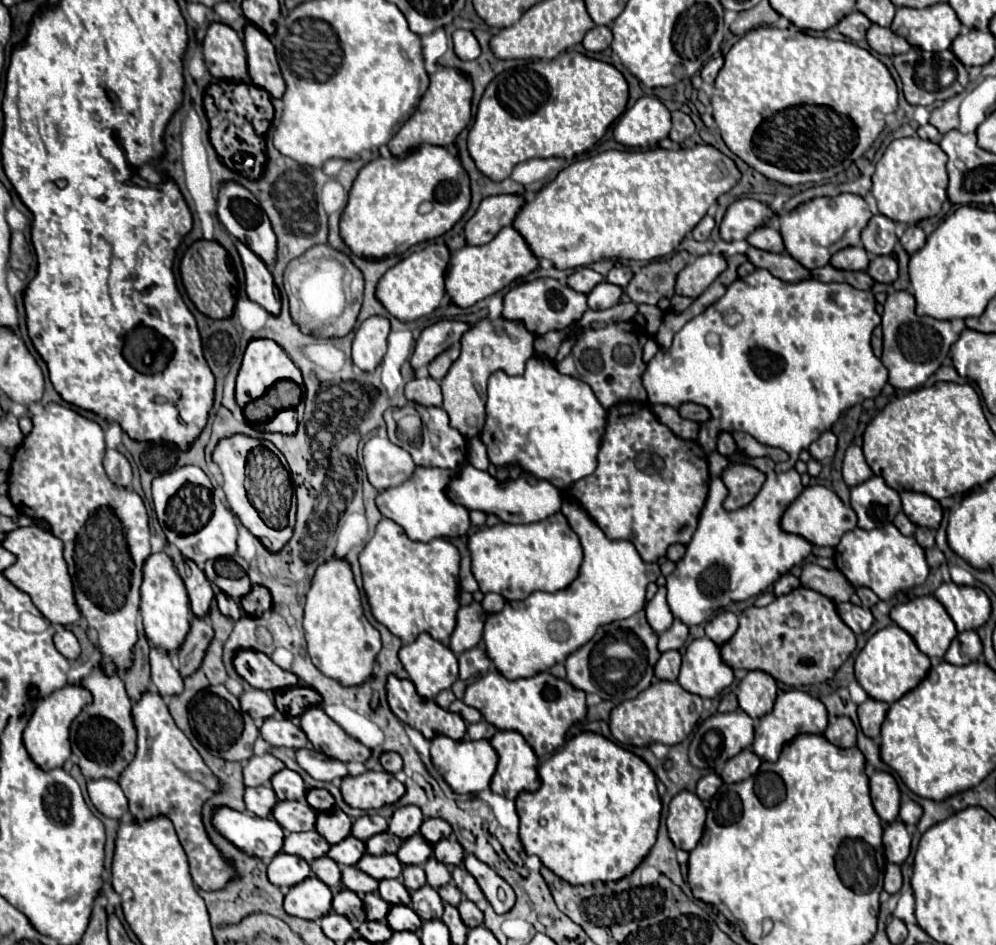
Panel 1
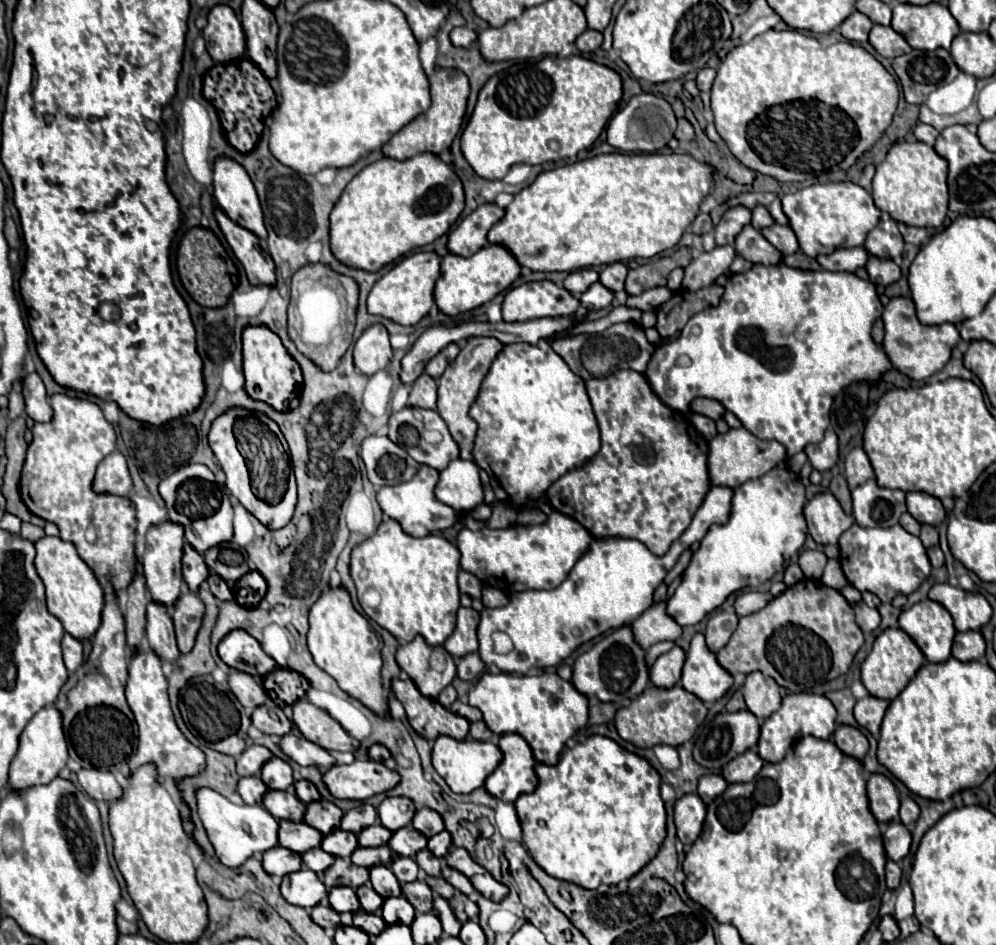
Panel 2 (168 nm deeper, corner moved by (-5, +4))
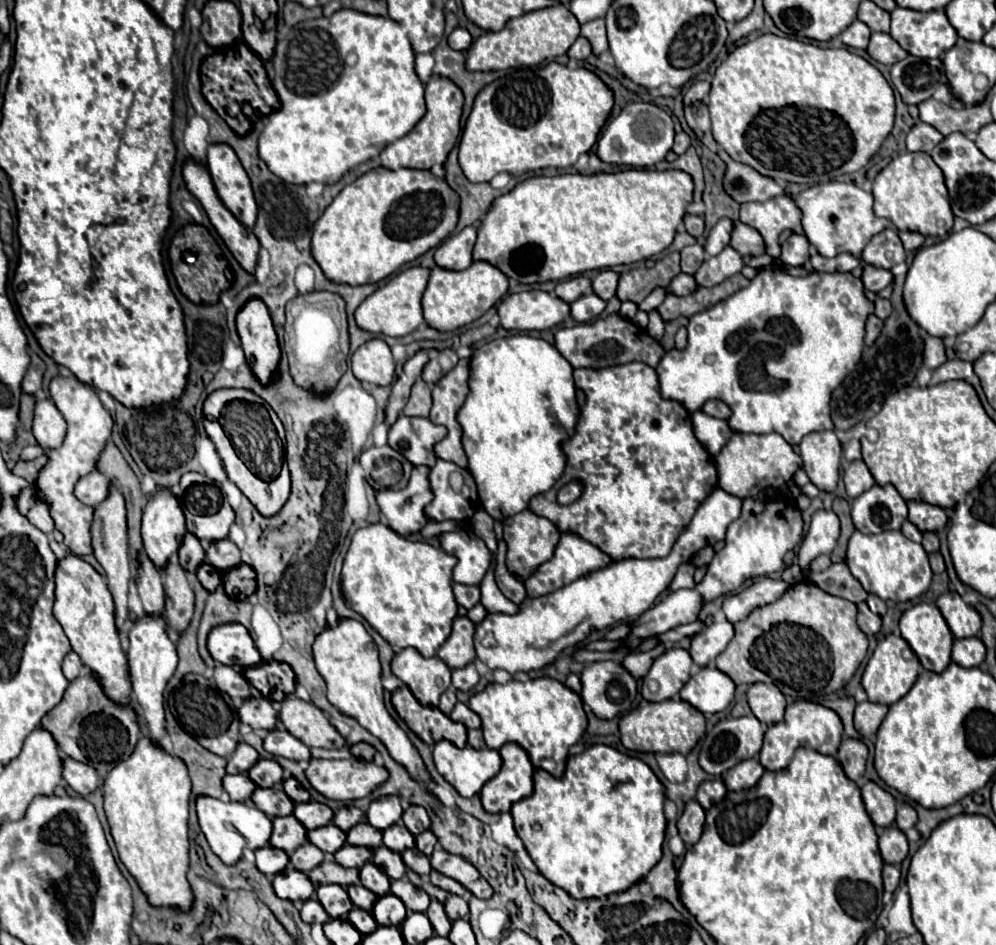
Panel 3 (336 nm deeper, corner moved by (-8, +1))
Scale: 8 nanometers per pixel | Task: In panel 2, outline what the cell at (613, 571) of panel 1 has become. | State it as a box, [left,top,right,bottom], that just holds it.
[477,486,733,674]

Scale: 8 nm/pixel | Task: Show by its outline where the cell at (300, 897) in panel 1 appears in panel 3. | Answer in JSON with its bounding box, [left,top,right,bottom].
[272,865,314,901]

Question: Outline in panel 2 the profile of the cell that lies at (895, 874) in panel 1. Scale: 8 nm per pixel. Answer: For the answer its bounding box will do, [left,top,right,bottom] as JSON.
[885,860,901,890]

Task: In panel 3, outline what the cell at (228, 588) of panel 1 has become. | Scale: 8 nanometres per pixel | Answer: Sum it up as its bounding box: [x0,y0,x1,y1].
[206,539,240,571]

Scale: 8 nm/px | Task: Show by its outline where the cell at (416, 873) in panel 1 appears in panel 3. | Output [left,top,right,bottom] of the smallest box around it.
[372,845,406,879]

